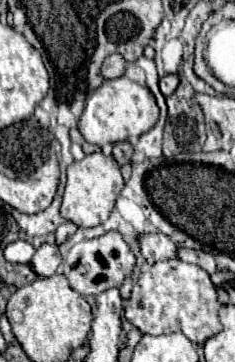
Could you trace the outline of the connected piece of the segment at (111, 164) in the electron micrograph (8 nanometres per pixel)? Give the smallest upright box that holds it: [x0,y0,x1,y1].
[60,152,124,228]

